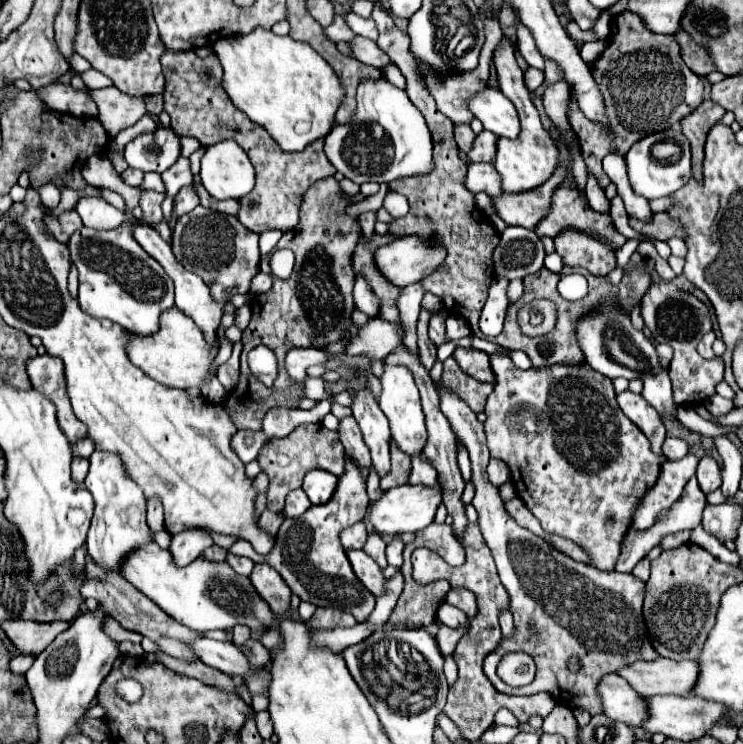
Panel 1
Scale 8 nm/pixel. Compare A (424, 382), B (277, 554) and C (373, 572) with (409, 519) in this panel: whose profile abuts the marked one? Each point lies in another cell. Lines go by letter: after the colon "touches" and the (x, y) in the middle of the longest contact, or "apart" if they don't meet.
A: touches (441, 492)
B: touches (365, 510)
C: apart

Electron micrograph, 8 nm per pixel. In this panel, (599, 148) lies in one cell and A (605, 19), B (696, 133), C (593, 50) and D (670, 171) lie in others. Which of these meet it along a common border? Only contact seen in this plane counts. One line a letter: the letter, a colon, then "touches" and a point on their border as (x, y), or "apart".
A: touches (611, 27)
B: touches (691, 113)
C: touches (601, 54)
D: touches (645, 136)

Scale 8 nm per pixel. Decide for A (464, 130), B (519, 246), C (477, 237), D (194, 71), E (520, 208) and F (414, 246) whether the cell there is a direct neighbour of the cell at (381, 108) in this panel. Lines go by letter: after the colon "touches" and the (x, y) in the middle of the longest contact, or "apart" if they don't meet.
A: apart
B: apart
C: touches (430, 136)
D: touches (327, 156)
E: apart
F: apart

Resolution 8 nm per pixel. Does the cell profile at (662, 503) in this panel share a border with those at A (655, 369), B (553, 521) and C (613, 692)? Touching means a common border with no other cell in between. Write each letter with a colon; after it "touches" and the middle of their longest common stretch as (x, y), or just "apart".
A: apart
B: touches (645, 492)
C: apart

